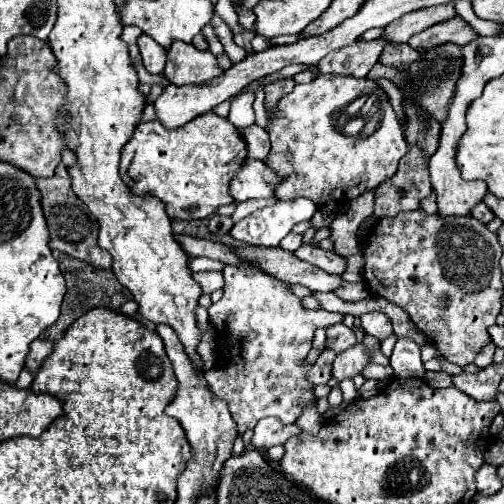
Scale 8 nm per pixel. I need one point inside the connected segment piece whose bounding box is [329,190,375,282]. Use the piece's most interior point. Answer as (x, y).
(344, 228)

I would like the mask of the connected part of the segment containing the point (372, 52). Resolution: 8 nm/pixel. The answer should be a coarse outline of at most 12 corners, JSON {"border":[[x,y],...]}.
{"border":[[383,36],[327,54],[321,74],[365,78],[389,40]]}

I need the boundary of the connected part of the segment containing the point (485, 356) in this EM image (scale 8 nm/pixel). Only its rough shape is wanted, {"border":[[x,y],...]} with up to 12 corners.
{"border":[[493,342],[477,354],[475,364],[479,368],[493,362],[497,346]]}

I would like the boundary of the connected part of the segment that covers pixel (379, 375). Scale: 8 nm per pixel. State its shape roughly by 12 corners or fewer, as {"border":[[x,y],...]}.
{"border":[[379,364],[365,366],[365,380],[391,378],[391,368]]}

